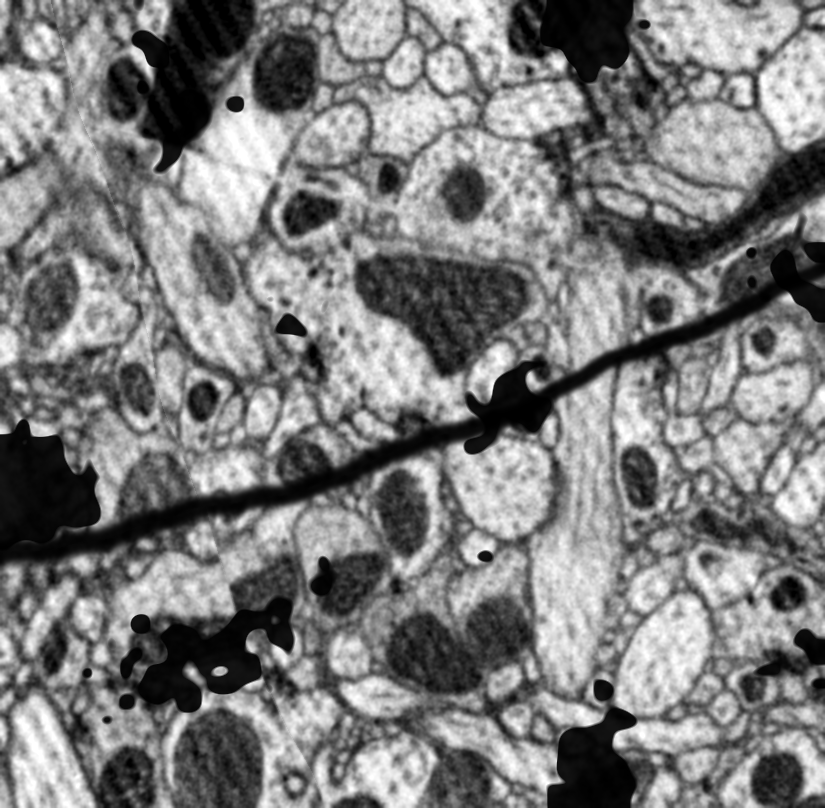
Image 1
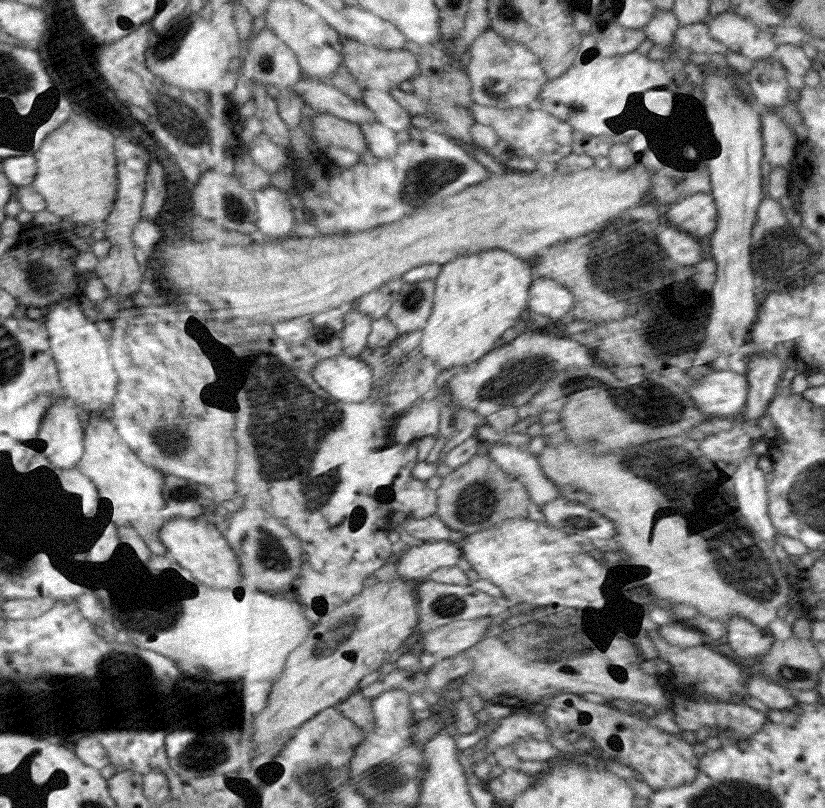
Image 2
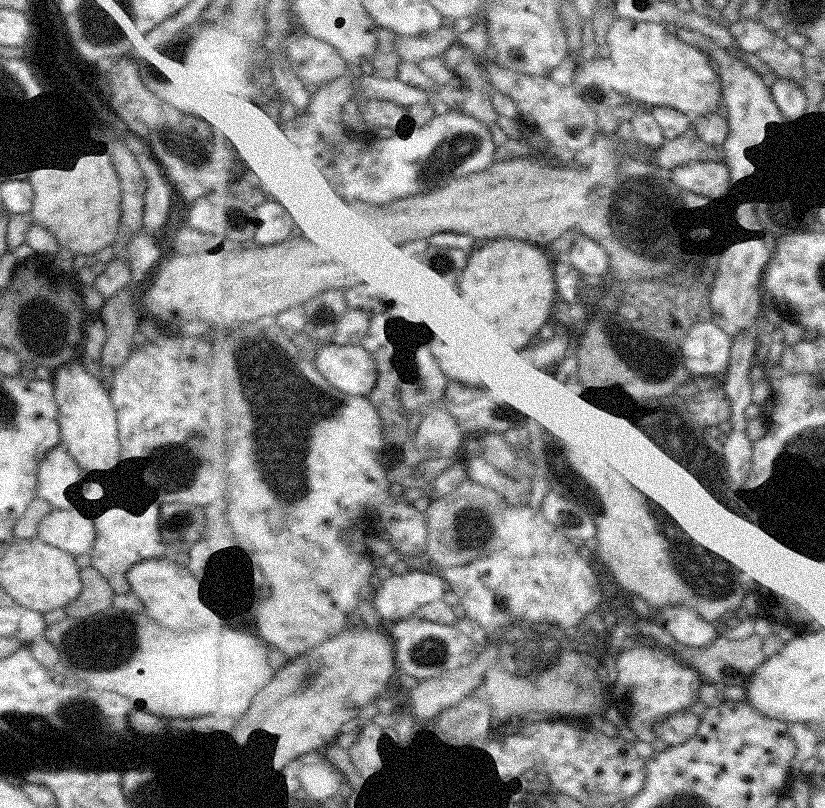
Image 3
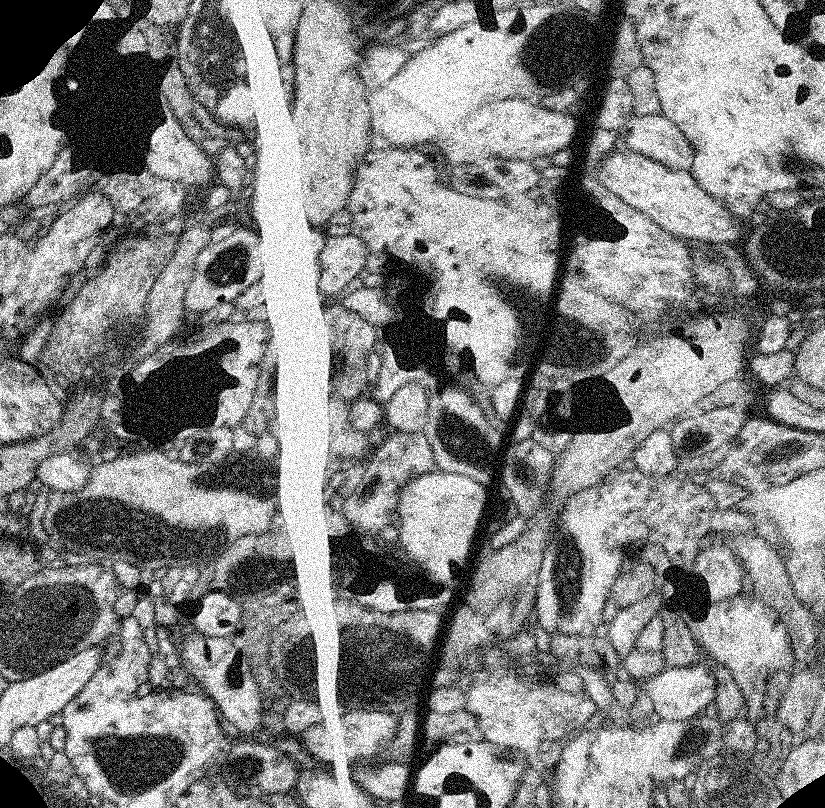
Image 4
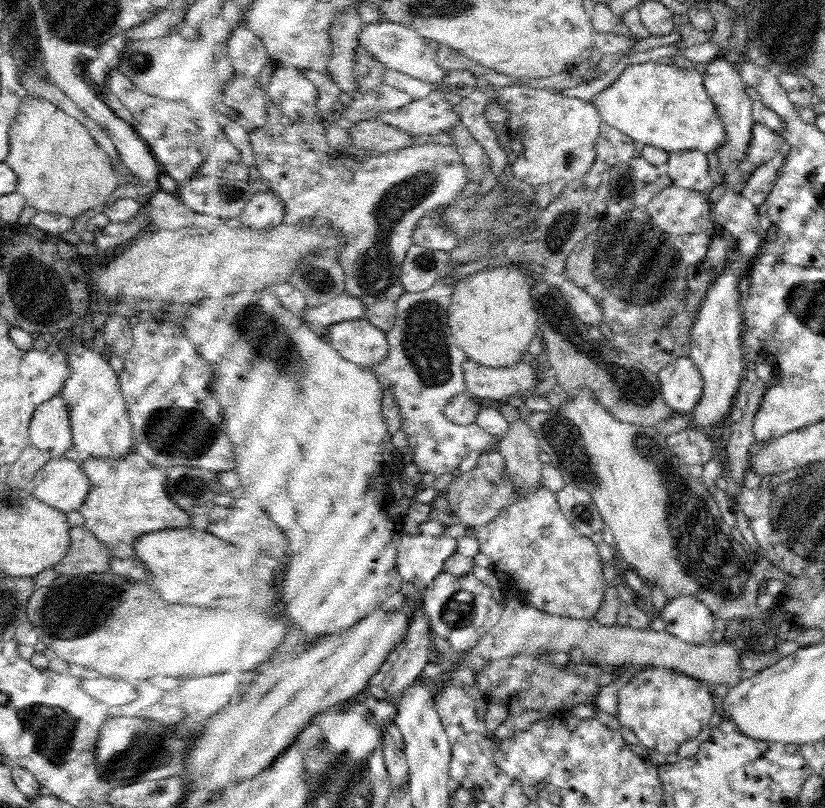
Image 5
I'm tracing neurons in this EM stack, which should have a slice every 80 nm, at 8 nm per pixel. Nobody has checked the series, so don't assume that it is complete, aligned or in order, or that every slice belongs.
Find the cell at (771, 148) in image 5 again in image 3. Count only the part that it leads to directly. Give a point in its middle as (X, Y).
(791, 99)

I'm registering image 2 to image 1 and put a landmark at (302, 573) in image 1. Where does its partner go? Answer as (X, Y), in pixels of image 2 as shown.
(644, 448)

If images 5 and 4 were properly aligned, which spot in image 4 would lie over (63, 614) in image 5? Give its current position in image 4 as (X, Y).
(575, 33)

